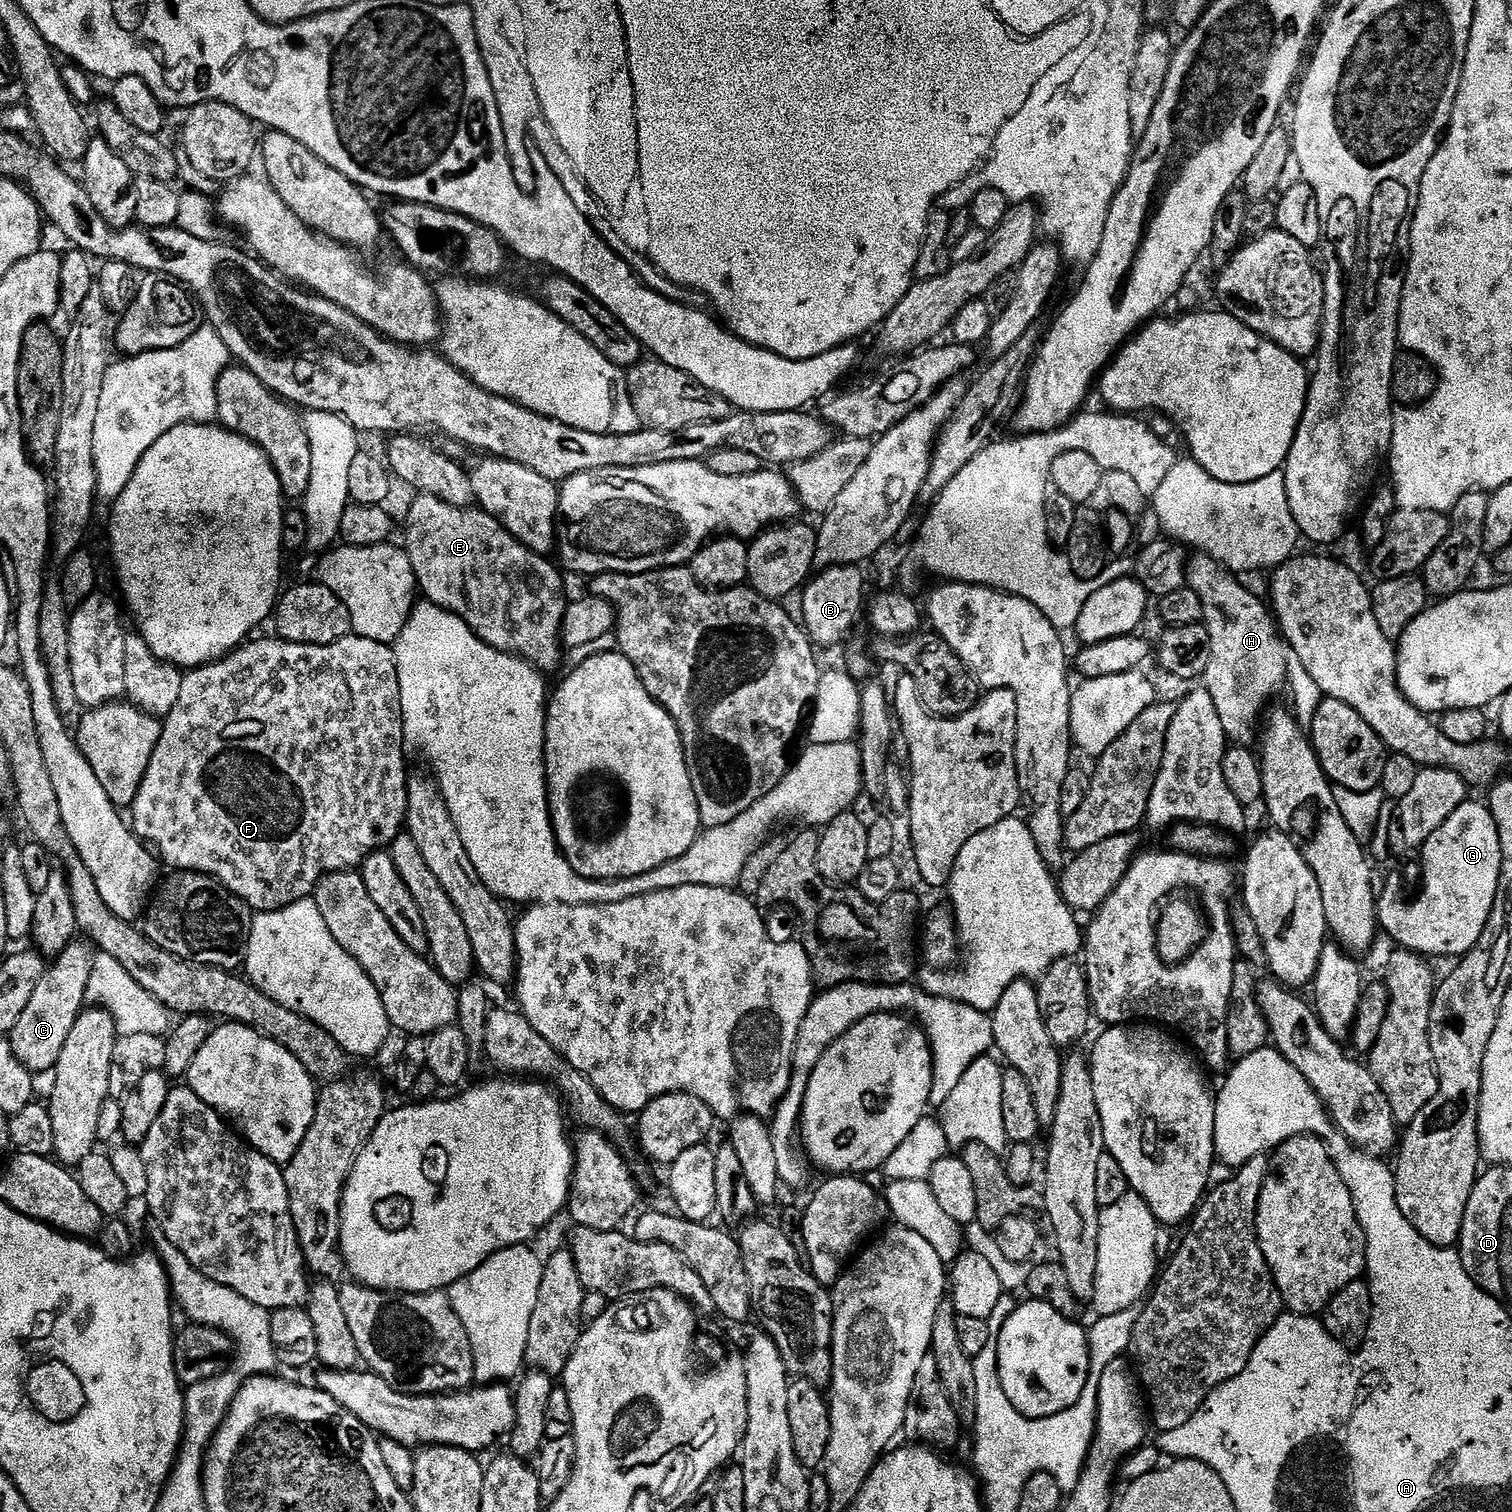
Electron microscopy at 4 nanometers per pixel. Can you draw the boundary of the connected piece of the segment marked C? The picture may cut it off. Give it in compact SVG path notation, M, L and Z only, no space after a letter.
M80 943L68 944L66 950L55 957L53 964L56 965L53 968L51 965L38 986L34 986L34 994L30 997L26 1010L22 1010L18 1026L14 1026L10 1034L18 1062L22 1062L22 1066L26 1066L33 1074L51 1073L55 1069L62 1054L62 1046L66 1046L66 1038L70 1038L70 1030L74 1030L74 1022L85 1011L94 952L87 943Z

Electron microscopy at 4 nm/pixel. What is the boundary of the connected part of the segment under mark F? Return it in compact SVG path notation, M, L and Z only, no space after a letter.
M349 634L332 644L295 644L289 640L271 639L245 642L221 660L184 672L178 706L163 717L164 729L158 738L158 746L130 809L132 831L155 849L159 859L165 865L169 864L169 869L213 876L256 912L273 912L309 899L327 873L359 869L369 854L387 849L401 835L408 815L410 769L404 765L406 745L396 669L397 653L391 652L388 644L371 640L367 635Z

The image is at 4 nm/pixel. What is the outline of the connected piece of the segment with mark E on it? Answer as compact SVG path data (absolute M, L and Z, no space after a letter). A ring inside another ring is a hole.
M423 494L415 498L417 500L408 508L408 533L403 543L419 591L424 591L423 599L462 618L466 626L470 626L470 630L474 630L474 634L490 647L520 657L527 664L539 668L541 673L554 671L560 664L560 627L569 605L569 601L564 600L564 584L556 573L557 565L552 565L548 558L532 552L515 540L500 525L499 520L479 507L455 508L438 498Z

